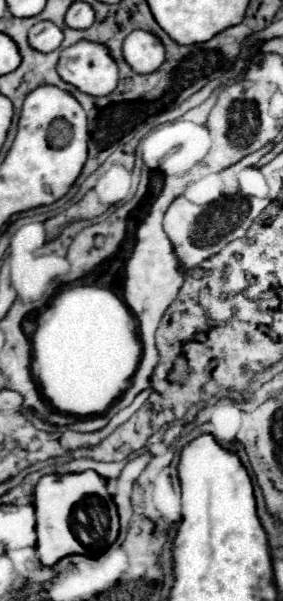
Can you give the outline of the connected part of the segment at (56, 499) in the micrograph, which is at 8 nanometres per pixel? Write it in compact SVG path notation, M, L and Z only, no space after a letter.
M92 470L40 478L34 490L34 508L38 534L36 552L44 566L54 566L58 560L74 554L98 558L118 538L116 504L106 490L106 480Z

